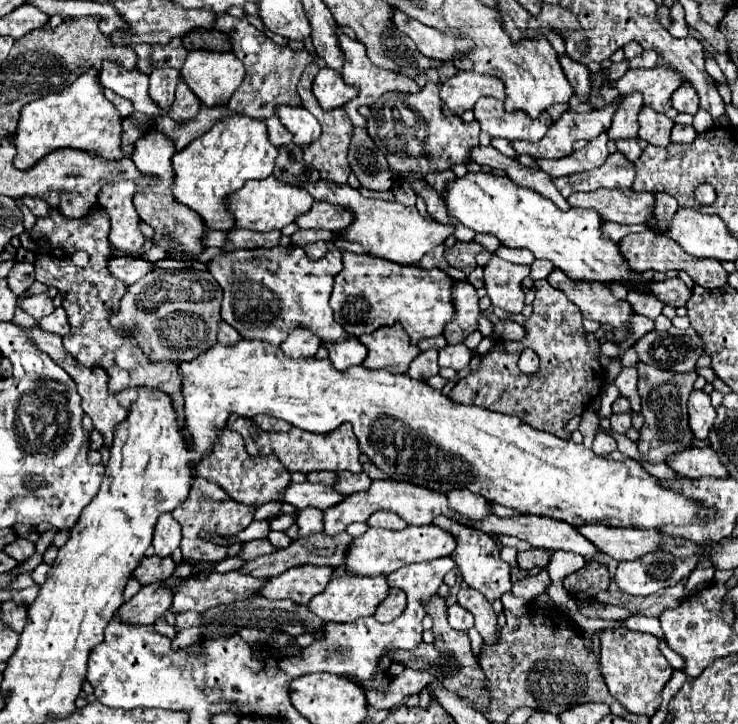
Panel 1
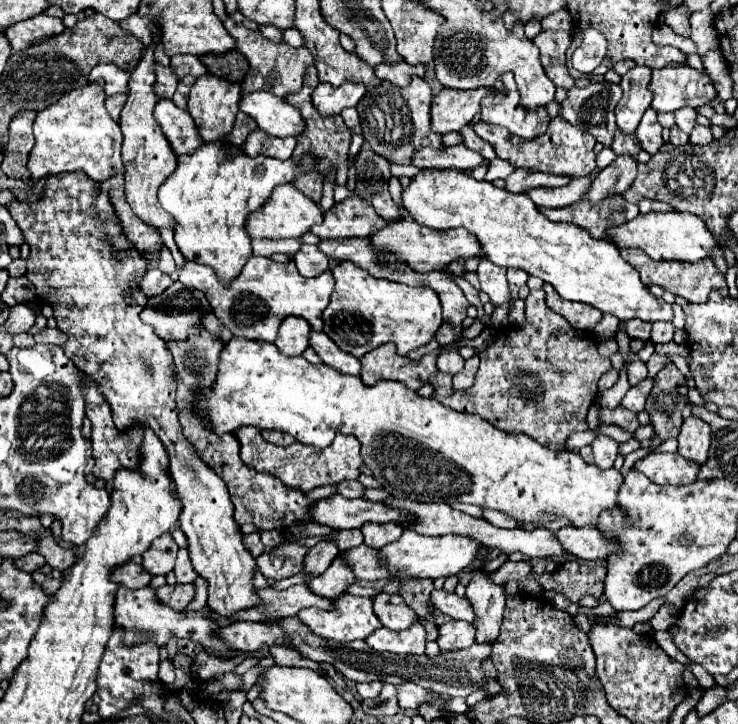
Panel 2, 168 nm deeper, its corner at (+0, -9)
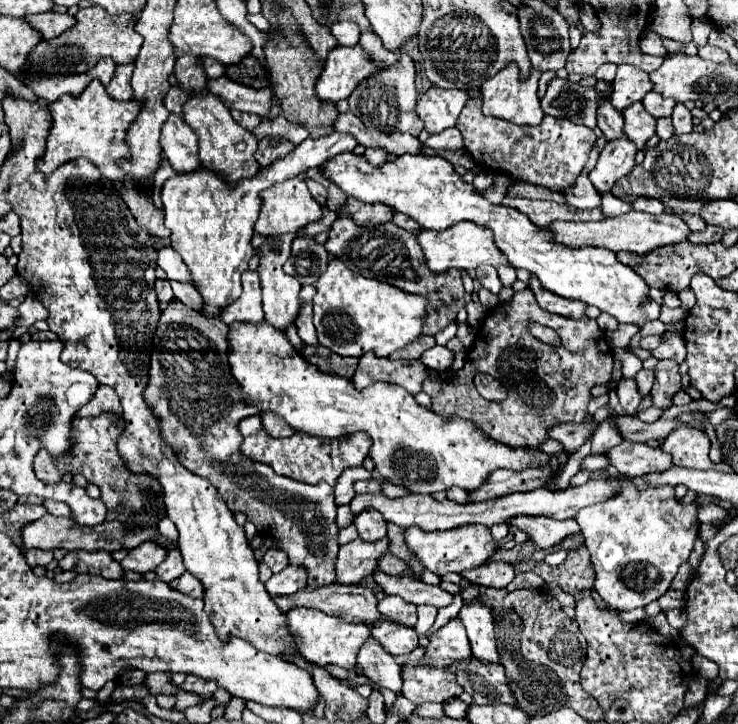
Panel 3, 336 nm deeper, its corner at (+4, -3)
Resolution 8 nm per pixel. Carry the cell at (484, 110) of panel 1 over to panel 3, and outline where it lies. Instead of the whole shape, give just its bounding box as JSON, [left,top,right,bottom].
[482,62,544,126]

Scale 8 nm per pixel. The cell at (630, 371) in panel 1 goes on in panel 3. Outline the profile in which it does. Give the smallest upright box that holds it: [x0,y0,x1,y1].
[614,350,643,378]

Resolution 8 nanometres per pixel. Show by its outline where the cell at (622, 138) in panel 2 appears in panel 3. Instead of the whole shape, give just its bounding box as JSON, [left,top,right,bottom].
[596,96,624,140]

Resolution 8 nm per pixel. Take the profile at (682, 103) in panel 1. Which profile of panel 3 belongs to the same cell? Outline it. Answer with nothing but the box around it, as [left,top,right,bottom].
[672,104,692,134]

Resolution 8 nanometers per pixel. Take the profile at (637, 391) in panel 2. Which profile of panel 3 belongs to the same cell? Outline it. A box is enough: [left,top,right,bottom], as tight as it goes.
[636,370,654,396]

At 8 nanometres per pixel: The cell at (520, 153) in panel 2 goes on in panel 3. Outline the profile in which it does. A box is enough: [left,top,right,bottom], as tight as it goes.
[456,94,596,192]

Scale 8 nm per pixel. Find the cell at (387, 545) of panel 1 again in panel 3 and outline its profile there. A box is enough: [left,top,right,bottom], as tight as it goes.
[406,526,498,574]

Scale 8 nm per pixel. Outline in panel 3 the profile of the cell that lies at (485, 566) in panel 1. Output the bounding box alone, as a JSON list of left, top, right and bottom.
[460,600,500,664]

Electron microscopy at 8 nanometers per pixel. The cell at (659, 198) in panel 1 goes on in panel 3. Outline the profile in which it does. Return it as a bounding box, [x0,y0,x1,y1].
[632,198,664,214]

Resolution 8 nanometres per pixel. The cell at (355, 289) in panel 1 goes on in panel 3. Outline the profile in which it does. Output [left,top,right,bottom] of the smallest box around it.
[312,258,428,358]

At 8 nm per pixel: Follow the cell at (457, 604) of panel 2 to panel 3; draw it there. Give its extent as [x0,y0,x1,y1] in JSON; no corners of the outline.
[372,570,454,608]

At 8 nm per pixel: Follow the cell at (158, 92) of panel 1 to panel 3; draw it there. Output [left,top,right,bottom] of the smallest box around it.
[160,114,200,172]

